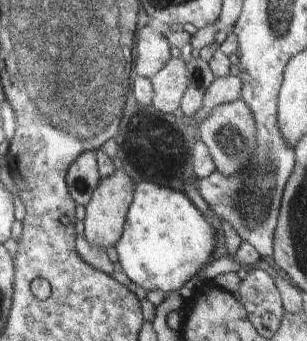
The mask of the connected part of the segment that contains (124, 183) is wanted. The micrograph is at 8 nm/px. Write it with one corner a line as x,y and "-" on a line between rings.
115,169
113,176
108,176
105,180
100,180
100,186
95,189
89,204
85,207
86,216
84,218
84,235
85,240
91,246
103,248
107,250
110,247
115,248
115,244
119,242
121,234
123,234
123,224
127,220
127,211
133,200
133,192
136,185
133,180
127,176
127,172
123,169

